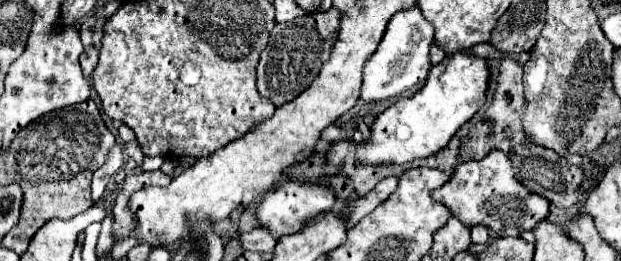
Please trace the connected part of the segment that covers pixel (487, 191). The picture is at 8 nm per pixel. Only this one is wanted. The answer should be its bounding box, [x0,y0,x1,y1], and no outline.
[431,151,549,237]

